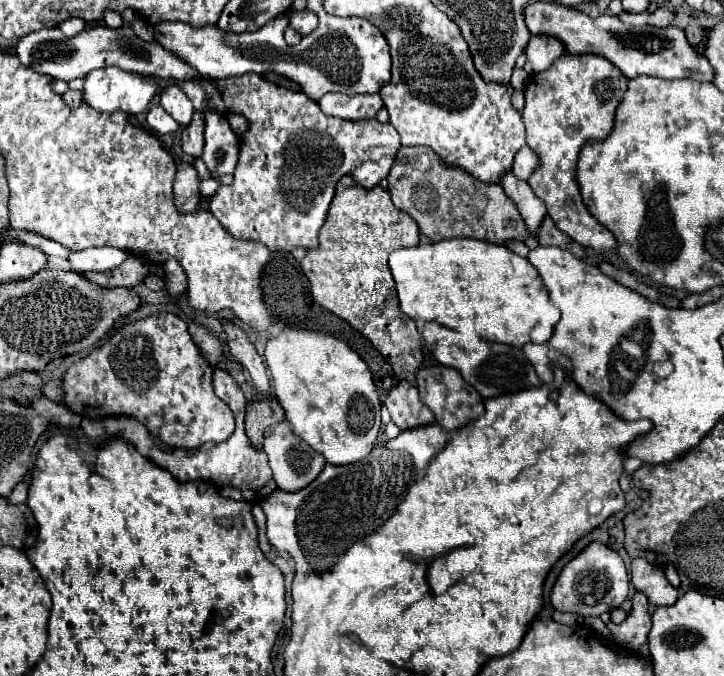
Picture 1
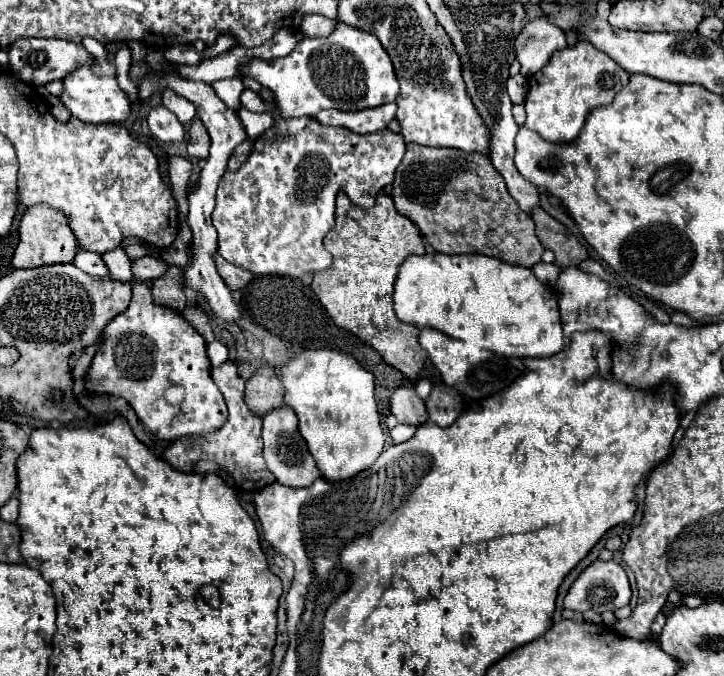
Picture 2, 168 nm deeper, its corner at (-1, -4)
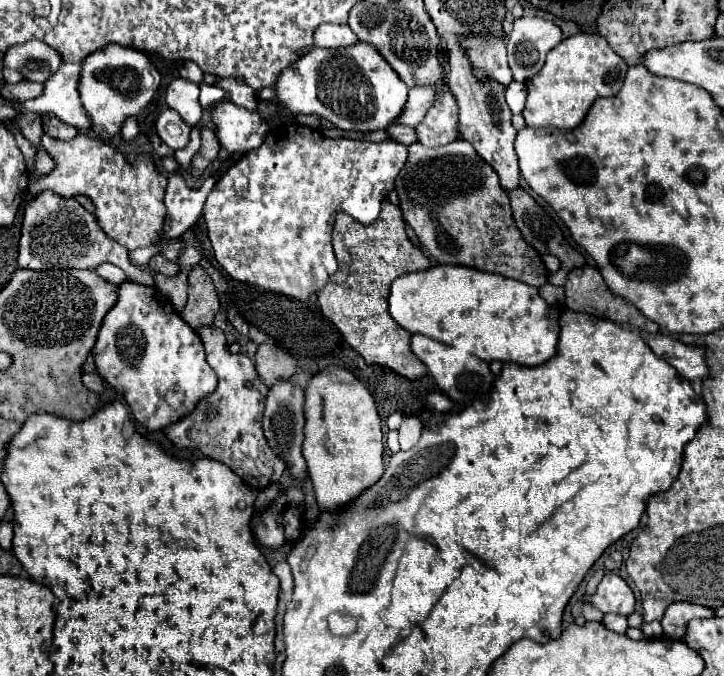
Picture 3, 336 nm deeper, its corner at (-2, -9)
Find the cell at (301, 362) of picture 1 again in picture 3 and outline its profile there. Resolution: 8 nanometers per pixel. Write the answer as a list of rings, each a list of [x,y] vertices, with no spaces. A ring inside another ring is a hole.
[[[329,367],[327,375],[320,372],[312,377],[308,389],[306,389],[306,439],[302,445],[302,453],[308,465],[308,475],[314,485],[316,503],[320,511],[334,511],[338,507],[348,505],[348,501],[354,501],[368,485],[374,485],[382,473],[384,473],[384,445],[382,445],[382,421],[376,411],[374,399],[370,391],[346,369],[341,367]]]

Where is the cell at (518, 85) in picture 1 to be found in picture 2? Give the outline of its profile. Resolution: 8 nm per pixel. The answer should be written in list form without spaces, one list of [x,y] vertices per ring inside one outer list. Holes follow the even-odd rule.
[[[521,74],[511,76],[509,84],[507,84],[507,90],[509,90],[509,98],[511,98],[513,104],[523,104],[525,94],[527,94],[527,80]]]

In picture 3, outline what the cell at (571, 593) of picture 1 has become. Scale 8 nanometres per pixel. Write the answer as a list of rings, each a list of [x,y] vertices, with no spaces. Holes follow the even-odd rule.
[[[606,573],[604,579],[598,585],[598,591],[592,597],[584,597],[584,601],[590,599],[596,609],[602,613],[618,613],[618,615],[630,615],[634,611],[634,593],[626,585],[626,581],[616,573]]]

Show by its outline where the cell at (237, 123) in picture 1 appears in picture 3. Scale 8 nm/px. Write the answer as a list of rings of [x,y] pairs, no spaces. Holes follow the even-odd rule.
[[[368,43],[338,49],[312,47],[296,65],[284,69],[274,89],[284,111],[292,115],[320,115],[338,129],[360,133],[388,129],[396,123],[408,101],[408,85]]]

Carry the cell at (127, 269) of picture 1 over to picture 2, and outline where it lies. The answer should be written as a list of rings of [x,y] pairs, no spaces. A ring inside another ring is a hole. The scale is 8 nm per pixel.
[[[151,256],[133,260],[131,268],[133,268],[133,276],[137,282],[153,282],[167,272],[167,264],[163,260],[155,260]]]

